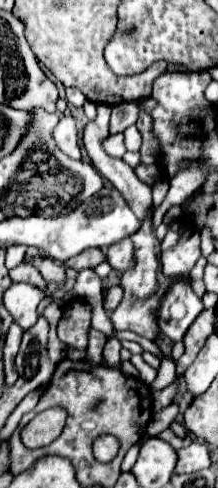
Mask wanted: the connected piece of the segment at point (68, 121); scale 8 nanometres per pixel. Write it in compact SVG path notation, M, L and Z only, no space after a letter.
M73 115L61 117L61 121L57 123L57 127L53 129L53 139L57 143L57 147L69 155L71 159L81 159L81 149L77 145L77 127L75 127L75 119Z

